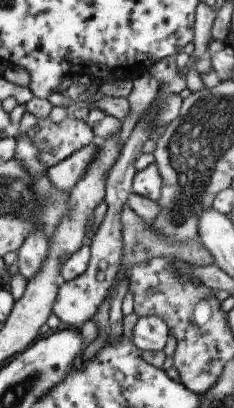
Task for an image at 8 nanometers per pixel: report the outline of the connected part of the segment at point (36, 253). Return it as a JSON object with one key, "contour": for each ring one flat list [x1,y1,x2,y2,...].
{"contour":[[36,227,22,242,17,252,17,263,20,273,24,275,27,282,35,276,41,268,48,251,47,235,42,227]]}

